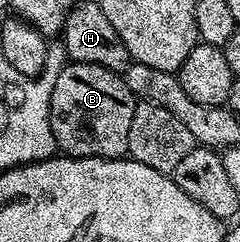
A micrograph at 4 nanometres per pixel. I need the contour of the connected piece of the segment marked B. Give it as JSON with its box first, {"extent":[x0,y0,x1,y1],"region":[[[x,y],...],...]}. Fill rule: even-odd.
{"extent":[50,62,136,160],"region":[[[68,62],[60,70],[50,95],[52,134],[65,155],[120,160],[128,153],[128,129],[136,106],[132,90],[119,73],[95,64]]]}

